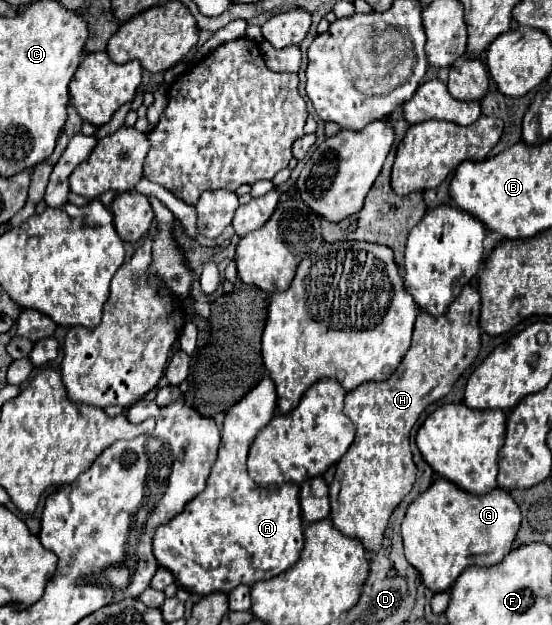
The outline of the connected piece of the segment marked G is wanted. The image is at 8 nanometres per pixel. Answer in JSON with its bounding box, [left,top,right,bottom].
[400,479,520,593]

